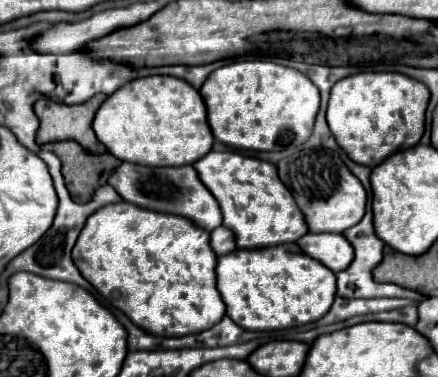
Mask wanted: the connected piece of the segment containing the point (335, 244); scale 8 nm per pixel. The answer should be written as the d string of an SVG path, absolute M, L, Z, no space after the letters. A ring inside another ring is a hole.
M306 234L298 240L298 246L310 258L322 262L332 272L346 270L354 258L354 248L342 234Z

